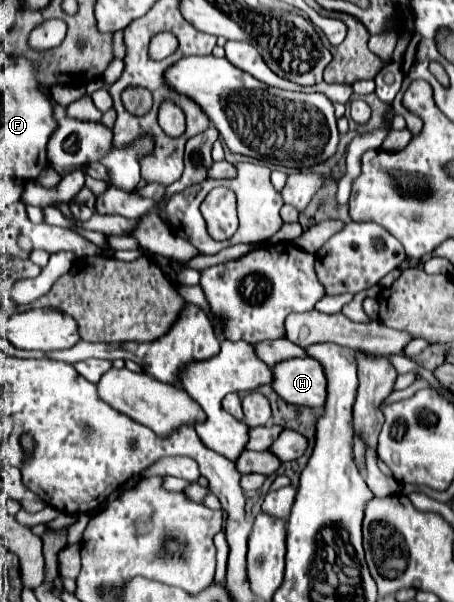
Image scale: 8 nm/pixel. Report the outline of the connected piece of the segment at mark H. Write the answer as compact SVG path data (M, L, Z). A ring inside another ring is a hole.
M291 358L279 362L273 374L273 388L283 400L309 408L323 408L327 378L323 366L313 358Z

